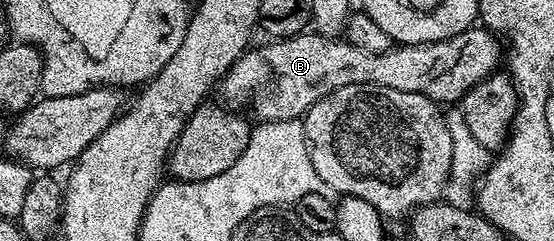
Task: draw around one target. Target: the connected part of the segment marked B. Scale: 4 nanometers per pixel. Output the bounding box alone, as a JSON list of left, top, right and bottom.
[222,28,502,122]

